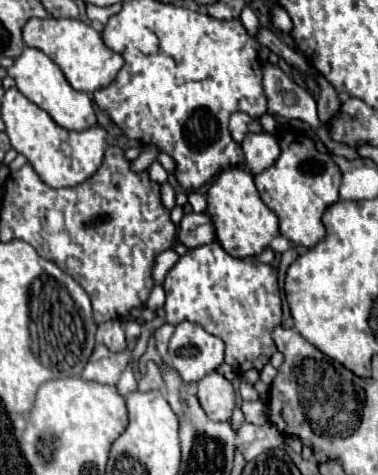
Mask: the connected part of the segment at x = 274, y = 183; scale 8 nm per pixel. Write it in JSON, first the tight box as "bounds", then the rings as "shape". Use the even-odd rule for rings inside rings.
{"bounds":[255,132,341,246],"shape":[[[287,132],[279,138],[281,156],[273,166],[255,176],[261,200],[279,216],[281,236],[289,238],[295,246],[315,246],[325,236],[321,216],[325,210],[339,202],[341,172],[333,158],[319,152],[315,142],[305,132]]]}

